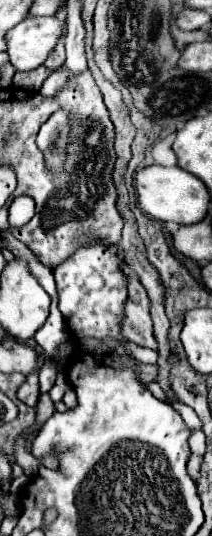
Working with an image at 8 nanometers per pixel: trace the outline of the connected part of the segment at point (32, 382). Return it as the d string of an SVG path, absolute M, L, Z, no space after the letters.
M39 360L37 372L29 374L27 380L21 384L21 388L17 390L17 398L29 407L36 407L39 399L39 370L41 370L41 364L43 362Z

